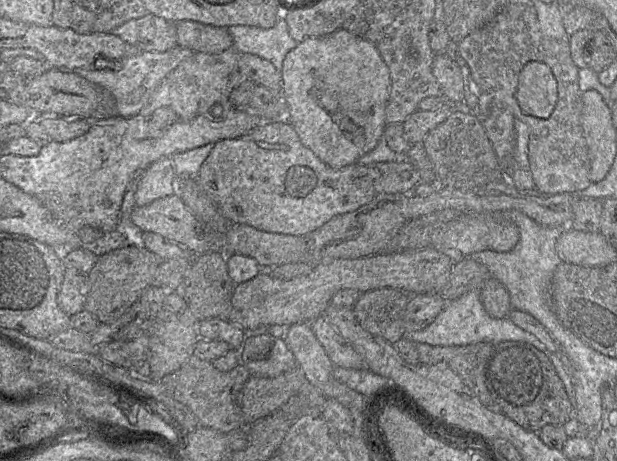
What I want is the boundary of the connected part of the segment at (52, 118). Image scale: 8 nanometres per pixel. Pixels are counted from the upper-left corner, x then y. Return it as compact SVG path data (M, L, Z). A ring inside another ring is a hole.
M44 115L40 124L51 140L67 142L86 134L96 121L83 118L64 118L58 115Z

